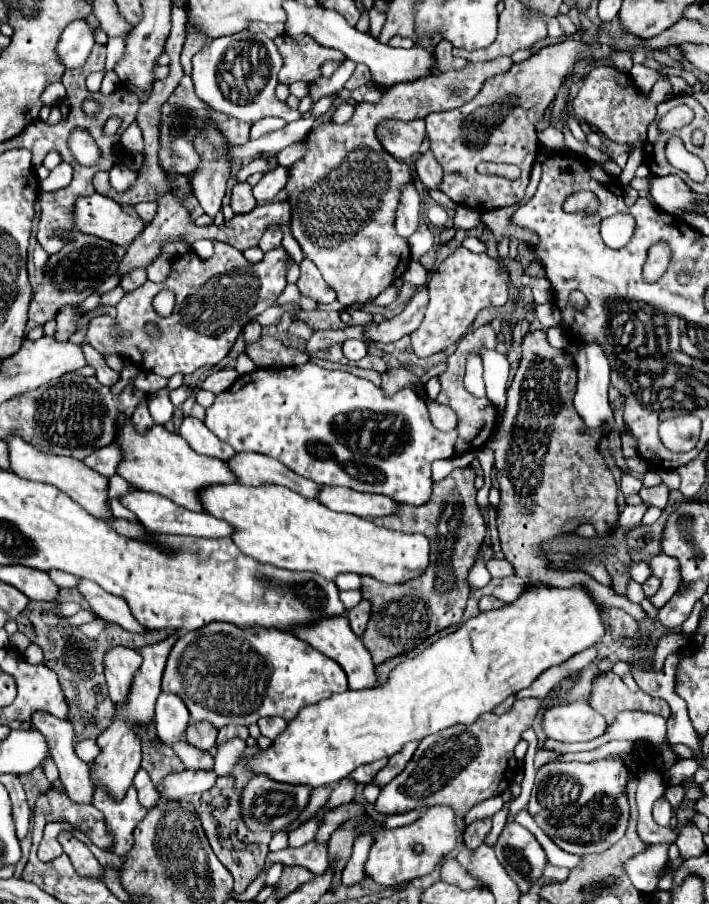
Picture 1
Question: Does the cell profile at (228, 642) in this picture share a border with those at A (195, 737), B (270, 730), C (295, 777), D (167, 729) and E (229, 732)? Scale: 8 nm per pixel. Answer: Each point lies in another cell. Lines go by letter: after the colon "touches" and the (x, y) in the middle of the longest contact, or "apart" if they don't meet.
A: touches (207, 722)
B: touches (278, 716)
C: touches (317, 702)
D: touches (181, 700)
E: touches (233, 724)

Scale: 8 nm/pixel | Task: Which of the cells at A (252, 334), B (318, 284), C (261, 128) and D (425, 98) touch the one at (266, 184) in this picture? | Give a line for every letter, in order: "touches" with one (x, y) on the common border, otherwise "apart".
A: apart
B: apart
C: apart
D: touches (287, 178)

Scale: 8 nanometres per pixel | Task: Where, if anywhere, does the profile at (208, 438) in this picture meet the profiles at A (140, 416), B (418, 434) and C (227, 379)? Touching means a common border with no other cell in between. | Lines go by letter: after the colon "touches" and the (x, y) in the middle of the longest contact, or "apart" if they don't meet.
A: apart
B: touches (219, 438)
C: apart

